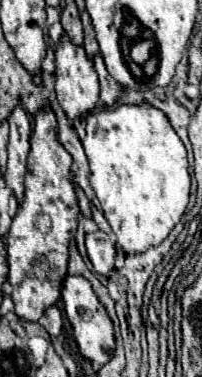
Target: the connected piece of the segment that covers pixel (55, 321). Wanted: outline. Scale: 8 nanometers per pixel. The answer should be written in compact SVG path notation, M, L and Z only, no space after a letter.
M49 307L45 311L45 315L39 319L39 323L49 331L51 337L57 337L61 333L61 327L63 327L63 317L61 317L61 311L57 307Z

